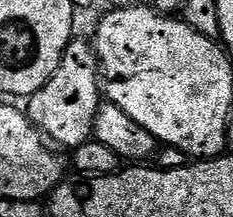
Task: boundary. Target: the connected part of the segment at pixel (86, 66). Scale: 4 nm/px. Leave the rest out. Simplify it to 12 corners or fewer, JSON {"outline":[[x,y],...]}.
{"outline":[[71,41],[48,84],[28,99],[51,143],[94,138],[104,101],[98,56]]}

